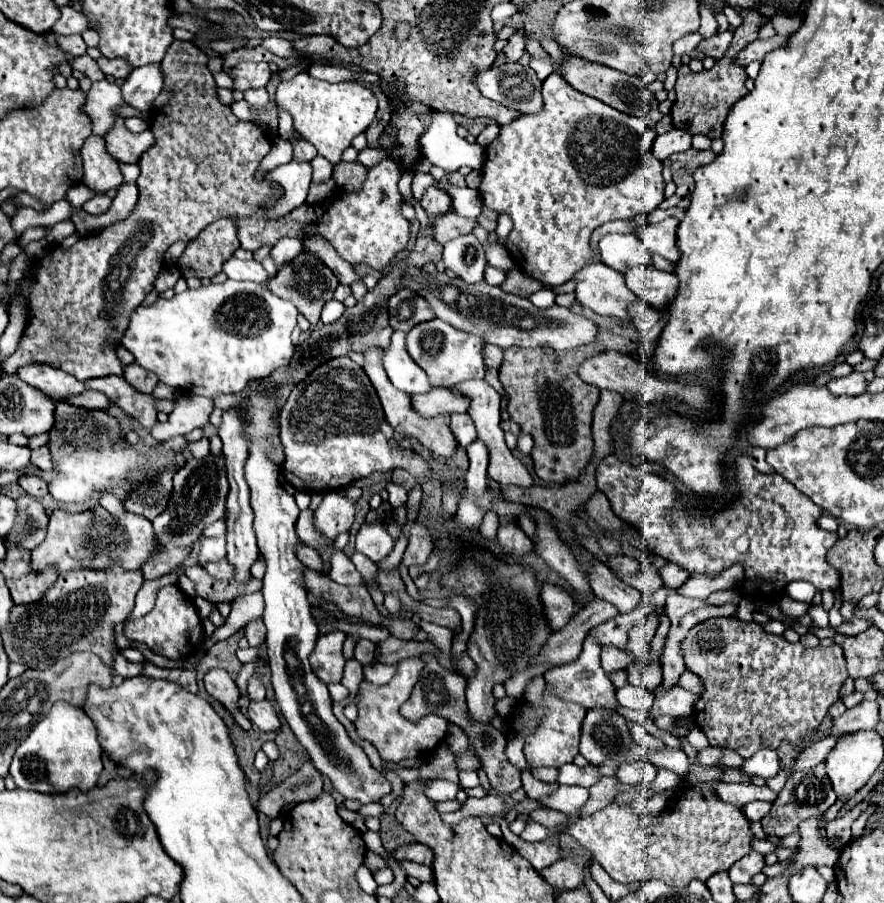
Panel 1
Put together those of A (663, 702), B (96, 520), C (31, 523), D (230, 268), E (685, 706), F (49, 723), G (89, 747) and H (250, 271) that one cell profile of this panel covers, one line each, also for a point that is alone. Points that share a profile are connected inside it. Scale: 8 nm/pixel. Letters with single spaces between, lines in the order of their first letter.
A E
B
C
D H
F G

